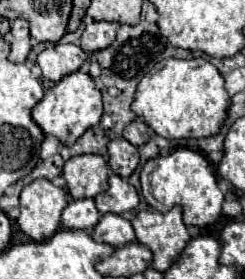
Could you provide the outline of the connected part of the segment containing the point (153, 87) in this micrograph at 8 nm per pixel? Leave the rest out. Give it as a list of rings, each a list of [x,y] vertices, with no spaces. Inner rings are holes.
[[[167,58],[155,64],[139,82],[131,110],[163,138],[207,138],[219,132],[229,106],[229,94],[223,88],[223,76],[203,60]]]

